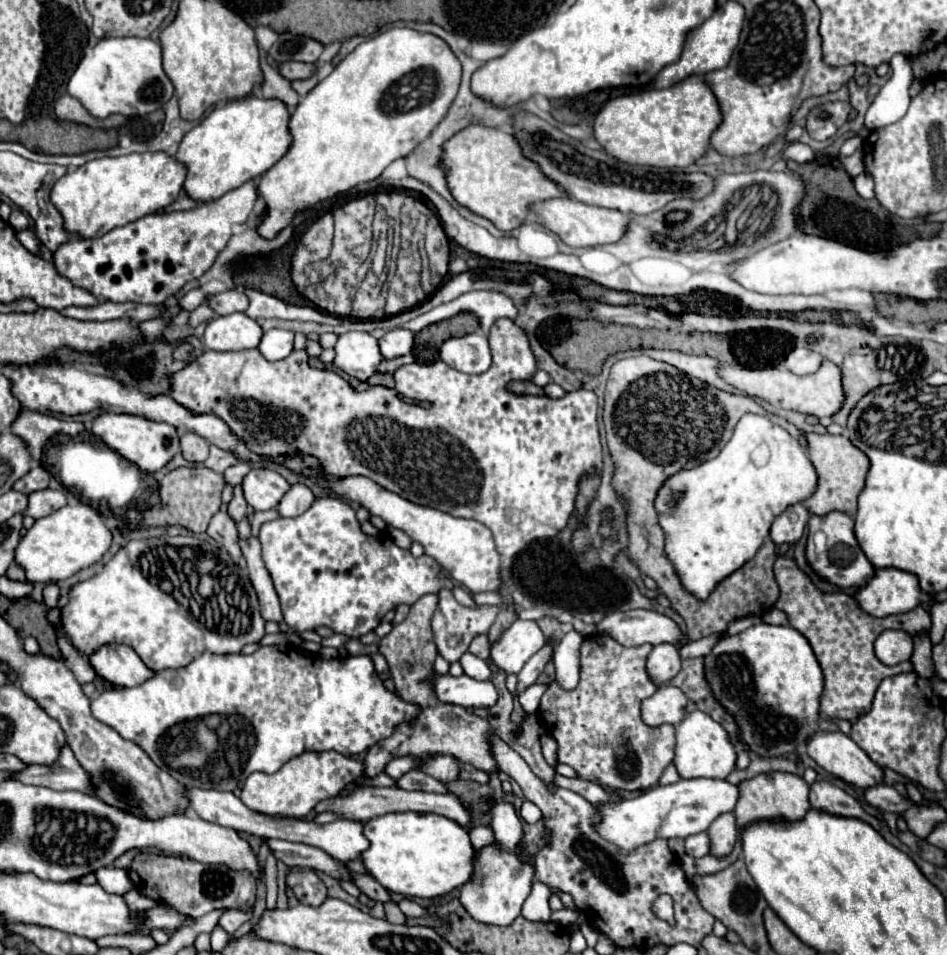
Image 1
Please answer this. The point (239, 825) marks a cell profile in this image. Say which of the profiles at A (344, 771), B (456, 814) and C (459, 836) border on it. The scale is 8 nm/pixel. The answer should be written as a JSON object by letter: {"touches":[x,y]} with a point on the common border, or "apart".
{"A":{"touches":[268,814]},"B":{"touches":[353,820]},"C":{"touches":[366,840]}}

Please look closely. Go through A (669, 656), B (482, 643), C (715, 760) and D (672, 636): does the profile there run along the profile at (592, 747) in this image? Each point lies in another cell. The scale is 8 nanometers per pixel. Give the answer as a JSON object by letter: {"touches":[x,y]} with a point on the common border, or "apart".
{"A":{"touches":[645,668]},"B":"apart","C":{"touches":[674,744]},"D":{"touches":[622,644]}}

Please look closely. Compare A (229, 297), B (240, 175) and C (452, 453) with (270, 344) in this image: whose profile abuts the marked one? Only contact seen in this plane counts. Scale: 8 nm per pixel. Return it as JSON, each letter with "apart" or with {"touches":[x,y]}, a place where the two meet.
{"A":"apart","B":"apart","C":{"touches":[272,360]}}

